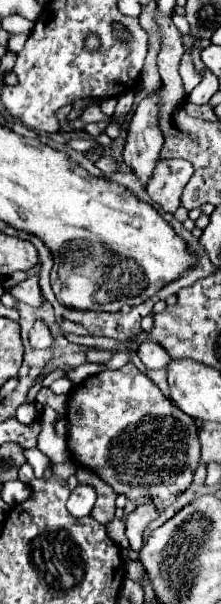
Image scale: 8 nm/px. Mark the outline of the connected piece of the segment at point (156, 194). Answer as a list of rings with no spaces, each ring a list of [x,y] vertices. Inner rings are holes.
[[[158,159],[156,171],[146,185],[148,197],[164,211],[174,213],[180,207],[180,195],[192,177],[192,165],[184,159]]]

